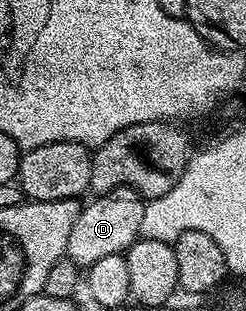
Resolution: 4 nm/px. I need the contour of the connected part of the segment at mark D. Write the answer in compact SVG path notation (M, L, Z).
M116 189L112 195L98 195L94 202L83 204L72 231L68 234L66 257L79 267L89 267L107 255L125 254L140 236L140 219L144 219L146 201L132 189Z

